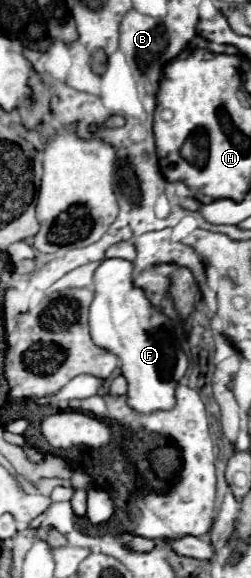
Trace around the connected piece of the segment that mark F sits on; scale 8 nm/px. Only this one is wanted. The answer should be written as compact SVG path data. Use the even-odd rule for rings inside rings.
M104 259L94 273L94 289L96 289L96 297L90 305L90 335L96 345L120 357L122 375L128 381L128 393L126 393L128 407L138 411L140 415L150 415L156 411L170 411L176 405L176 395L174 395L176 385L178 385L176 379L182 379L188 369L188 357L182 353L180 345L172 337L170 319L164 313L160 313L160 309L150 305L144 291L134 287L130 261Z

